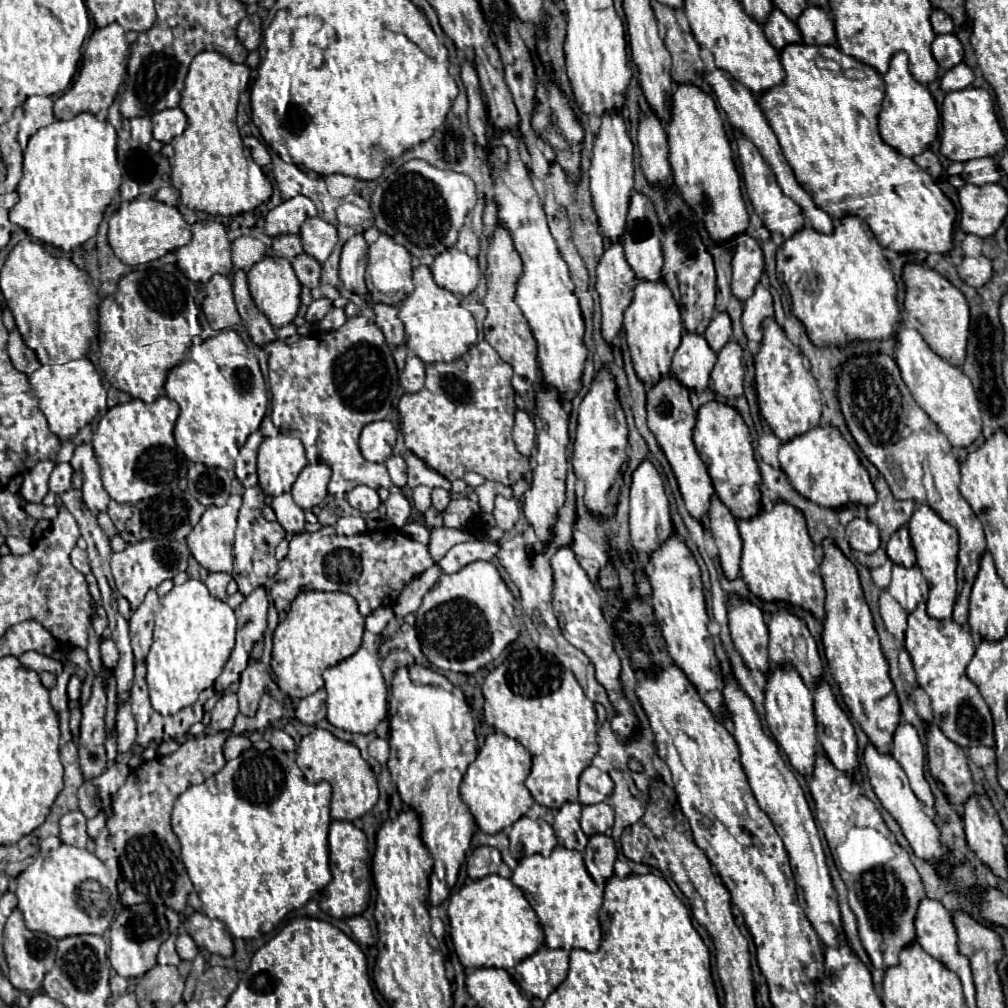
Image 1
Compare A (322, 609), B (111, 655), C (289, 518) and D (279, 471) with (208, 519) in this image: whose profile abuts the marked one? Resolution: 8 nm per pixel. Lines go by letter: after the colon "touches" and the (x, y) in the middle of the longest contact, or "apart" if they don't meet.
A: apart
B: apart
C: apart
D: apart

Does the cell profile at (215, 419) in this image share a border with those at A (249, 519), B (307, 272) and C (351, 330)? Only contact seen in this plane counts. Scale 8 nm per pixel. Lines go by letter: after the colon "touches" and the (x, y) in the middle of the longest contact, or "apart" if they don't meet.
A: apart
B: apart
C: touches (268, 397)

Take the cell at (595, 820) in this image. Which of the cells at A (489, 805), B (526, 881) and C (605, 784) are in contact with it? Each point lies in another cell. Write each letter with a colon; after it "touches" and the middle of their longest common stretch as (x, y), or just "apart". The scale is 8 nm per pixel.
A: apart
B: apart
C: touches (594, 804)

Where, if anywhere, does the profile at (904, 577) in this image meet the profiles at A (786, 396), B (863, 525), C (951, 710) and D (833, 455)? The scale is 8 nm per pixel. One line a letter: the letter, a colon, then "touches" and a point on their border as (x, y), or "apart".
A: apart
B: apart
C: touches (915, 607)
D: apart

